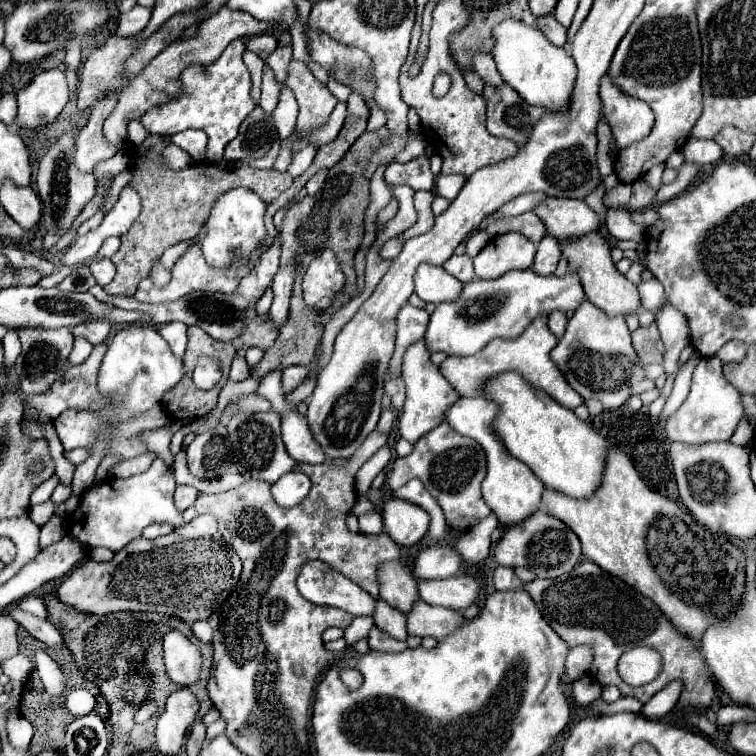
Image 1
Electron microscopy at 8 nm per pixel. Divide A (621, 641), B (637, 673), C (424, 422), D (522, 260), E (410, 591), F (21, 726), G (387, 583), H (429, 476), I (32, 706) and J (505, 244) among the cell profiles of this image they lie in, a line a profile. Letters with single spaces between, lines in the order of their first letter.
A
B
C
D J
E G
F
H
I

